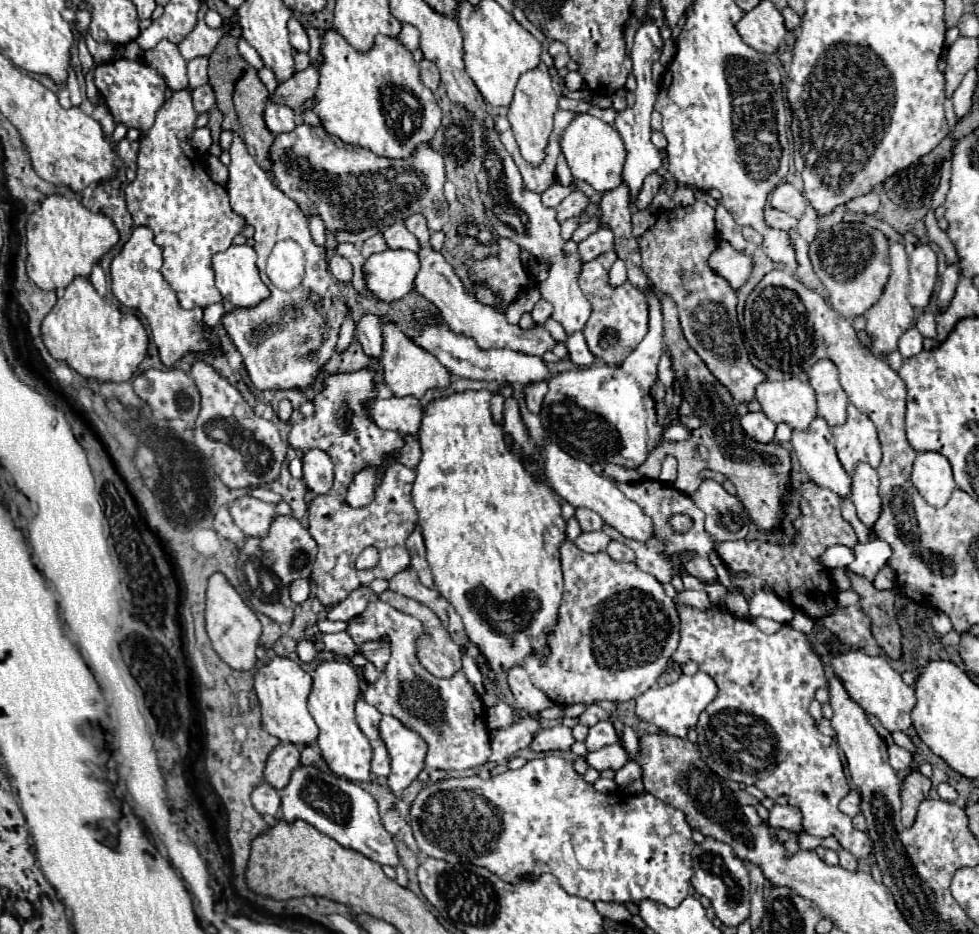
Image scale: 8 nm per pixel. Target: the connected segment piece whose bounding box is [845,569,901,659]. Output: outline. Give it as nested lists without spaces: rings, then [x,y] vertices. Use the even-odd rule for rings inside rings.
[[[845,569],[845,573],[851,581],[851,589],[861,597],[859,601],[861,609],[871,619],[871,633],[877,645],[885,651],[889,659],[899,659],[901,657],[901,629],[899,629],[897,613],[895,613],[897,593],[893,589],[879,591],[873,587],[871,581],[851,573],[849,569]]]

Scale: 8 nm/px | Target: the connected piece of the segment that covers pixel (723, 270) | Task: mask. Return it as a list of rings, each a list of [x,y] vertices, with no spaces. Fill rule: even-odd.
[[[727,241],[719,243],[715,253],[709,257],[709,265],[713,271],[723,275],[731,283],[733,289],[739,289],[741,285],[745,285],[753,269],[751,257],[747,253],[735,251]]]

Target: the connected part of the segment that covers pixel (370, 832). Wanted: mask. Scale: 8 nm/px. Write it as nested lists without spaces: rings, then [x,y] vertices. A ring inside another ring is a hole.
[[[301,765],[291,775],[289,785],[281,791],[281,815],[287,823],[295,823],[297,819],[311,823],[317,831],[335,839],[341,847],[353,849],[379,865],[395,867],[399,863],[393,837],[381,823],[377,801],[345,777]]]

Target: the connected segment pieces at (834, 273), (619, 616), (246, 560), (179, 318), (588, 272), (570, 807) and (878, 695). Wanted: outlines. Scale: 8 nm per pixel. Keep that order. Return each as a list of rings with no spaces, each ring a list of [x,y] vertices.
[[[839,223],[819,233],[809,245],[809,257],[817,277],[829,293],[833,309],[847,319],[865,315],[865,311],[879,301],[891,273],[887,237],[865,223]]]
[[[569,539],[561,545],[561,567],[565,591],[559,607],[559,623],[549,633],[551,655],[545,663],[535,655],[525,659],[525,671],[529,673],[531,683],[561,707],[627,701],[643,695],[657,683],[679,645],[677,605],[665,595],[663,585],[651,573],[641,571],[635,563],[613,561],[607,553],[585,553]]]
[[[279,515],[271,523],[269,535],[265,539],[249,537],[239,551],[237,577],[251,607],[279,625],[291,623],[295,619],[295,603],[289,597],[289,583],[311,575],[315,555],[317,555],[317,543],[309,535],[309,531],[293,517]]]
[[[135,227],[131,239],[123,245],[121,253],[111,263],[111,289],[113,295],[123,303],[131,305],[133,309],[139,309],[153,333],[153,341],[159,349],[161,361],[165,367],[173,367],[179,359],[183,359],[187,353],[215,353],[219,349],[219,343],[213,343],[213,331],[203,325],[203,309],[191,309],[185,311],[177,303],[175,293],[167,285],[167,281],[161,275],[163,257],[161,249],[153,241],[153,233],[147,227]]]
[[[607,251],[597,259],[583,265],[579,275],[579,287],[583,295],[589,299],[593,313],[583,329],[587,345],[595,357],[603,359],[609,365],[619,365],[645,337],[647,333],[647,299],[645,293],[635,289],[629,281],[621,287],[609,285],[609,267],[617,261],[615,251]]]
[[[547,755],[547,757],[541,757],[541,759],[533,759],[533,761],[527,761],[525,767],[517,769],[517,771],[505,771],[501,775],[495,775],[491,779],[479,779],[479,777],[463,777],[463,779],[443,779],[443,781],[437,781],[433,785],[427,785],[421,789],[421,793],[415,797],[413,805],[411,805],[411,813],[409,813],[409,823],[413,827],[413,835],[415,835],[415,841],[417,841],[417,847],[427,855],[427,857],[433,857],[433,859],[443,859],[443,861],[449,861],[449,863],[473,863],[473,865],[479,865],[479,867],[485,867],[489,869],[491,873],[495,873],[499,879],[511,883],[511,885],[517,885],[521,879],[529,879],[529,881],[535,881],[539,879],[543,873],[551,873],[559,879],[561,887],[571,893],[571,895],[577,895],[577,897],[583,897],[583,899],[589,899],[589,901],[605,901],[605,903],[635,903],[639,905],[639,901],[645,901],[645,899],[651,899],[651,901],[659,901],[661,905],[667,905],[667,907],[675,907],[679,905],[679,901],[683,901],[683,897],[689,897],[691,895],[691,849],[697,845],[691,837],[691,825],[687,823],[685,819],[685,813],[659,801],[655,795],[647,793],[643,797],[635,797],[635,795],[629,795],[625,791],[613,791],[613,793],[599,793],[595,791],[595,787],[591,783],[587,783],[583,779],[583,775],[579,775],[575,769],[573,769],[573,763],[559,757],[559,755]]]
[[[843,645],[843,655],[835,655],[835,657],[829,657],[825,655],[831,671],[835,675],[841,677],[849,697],[861,705],[861,709],[867,713],[867,715],[875,715],[883,727],[887,731],[907,731],[911,727],[911,709],[915,707],[917,699],[915,699],[915,689],[905,685],[901,675],[897,671],[893,671],[893,667],[889,665],[889,661],[885,657],[869,657],[865,655],[863,651],[857,651],[849,645]]]

